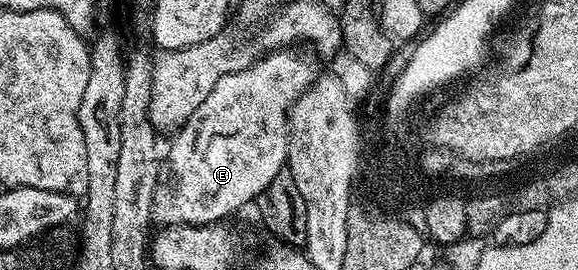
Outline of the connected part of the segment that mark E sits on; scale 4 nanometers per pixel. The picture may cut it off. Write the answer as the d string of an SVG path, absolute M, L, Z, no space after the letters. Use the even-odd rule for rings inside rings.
M295 50L268 52L260 55L245 70L230 72L221 77L213 86L209 98L205 98L205 102L201 102L201 106L197 106L197 110L188 118L186 124L174 133L175 141L170 141L165 157L165 167L163 173L159 175L159 185L153 194L153 210L151 214L154 223L159 226L168 224L214 224L231 218L227 216L233 215L238 208L245 207L250 200L251 203L258 201L261 190L265 190L265 186L269 186L269 182L273 182L273 178L277 178L277 174L287 163L288 112L294 106L295 100L308 89L312 80L310 62L305 57L298 56Z

